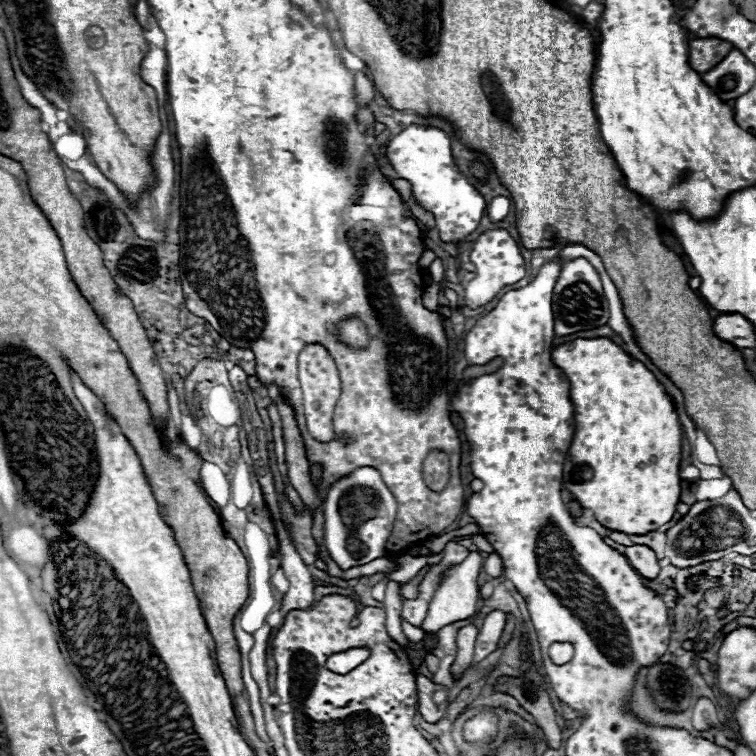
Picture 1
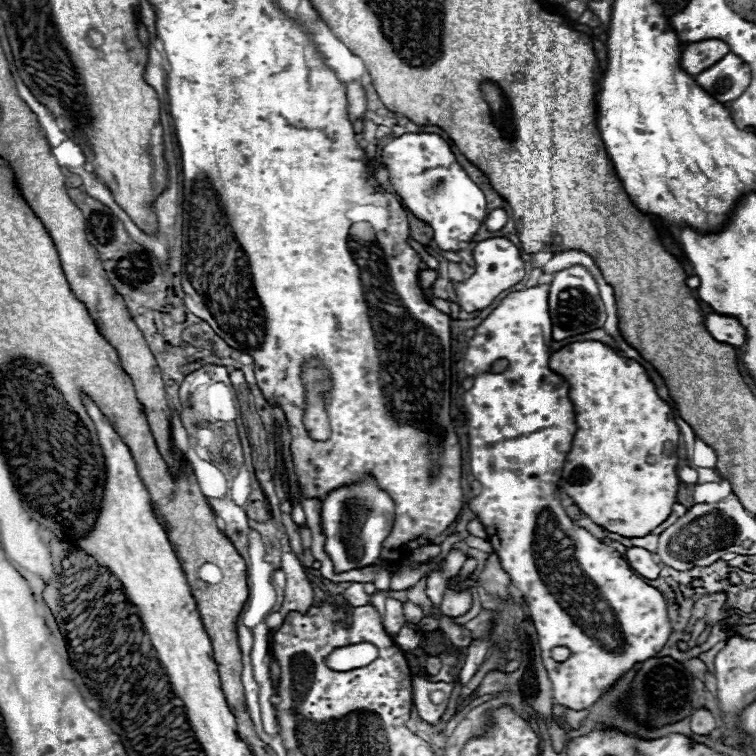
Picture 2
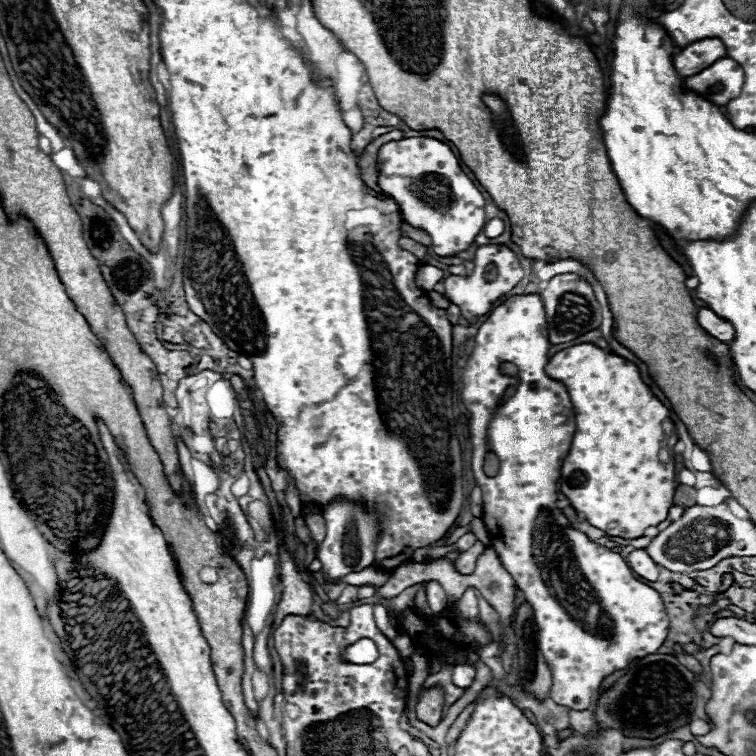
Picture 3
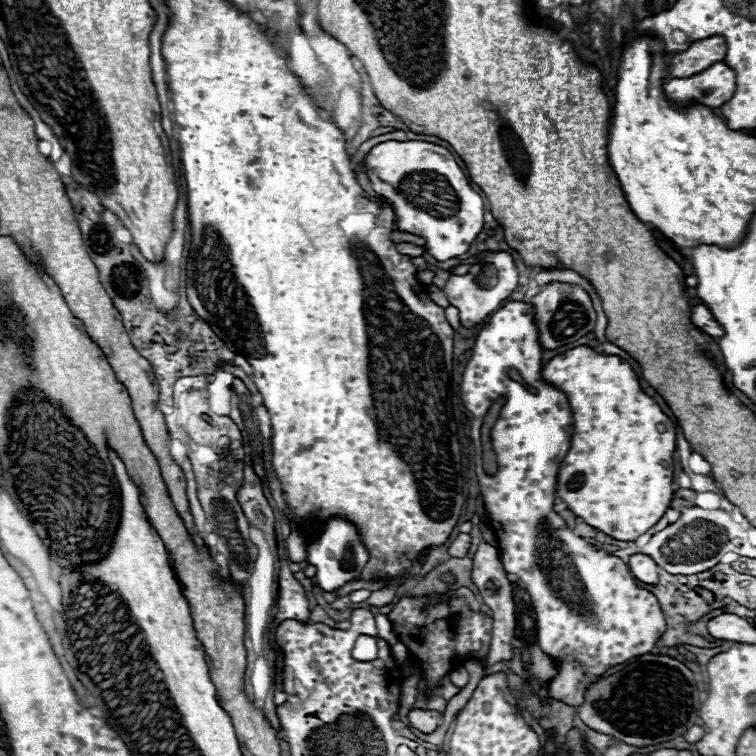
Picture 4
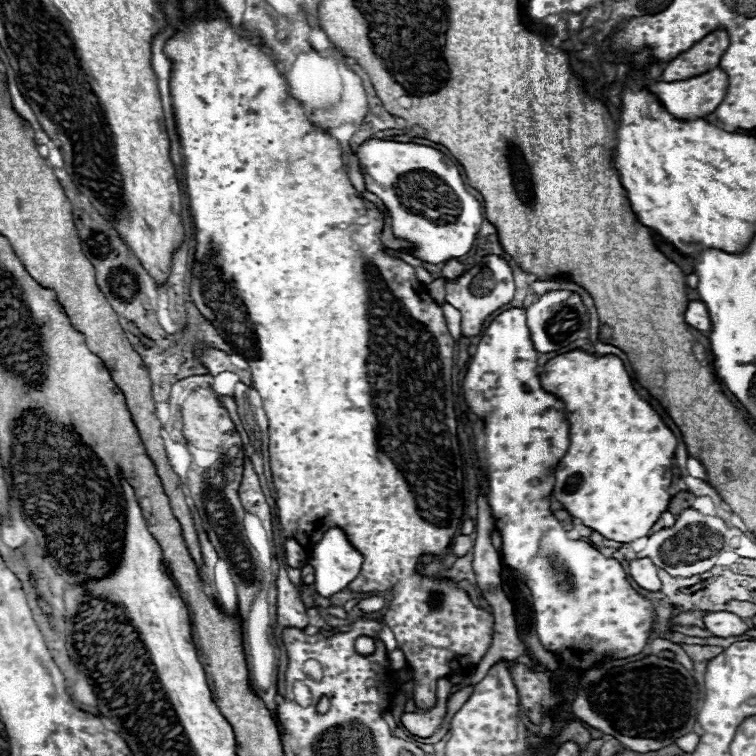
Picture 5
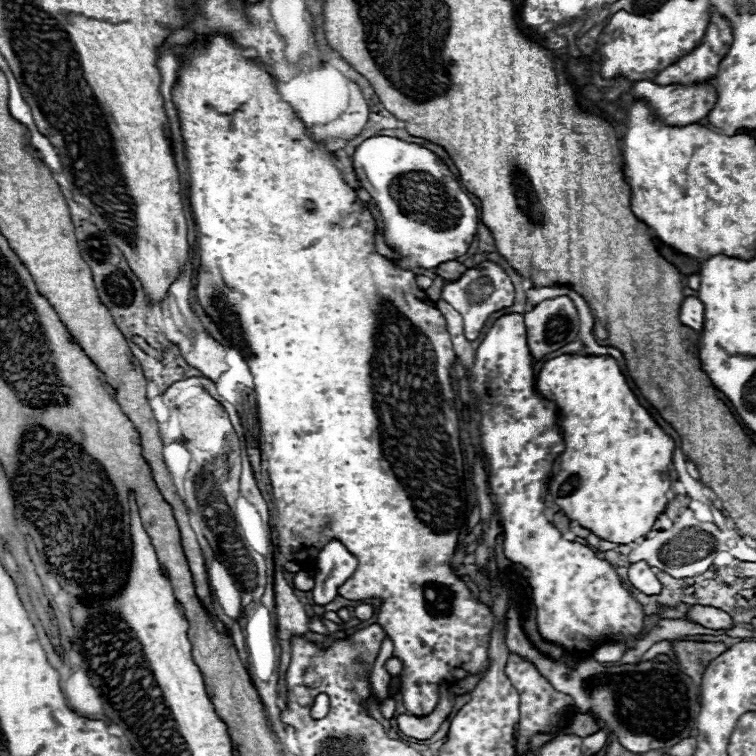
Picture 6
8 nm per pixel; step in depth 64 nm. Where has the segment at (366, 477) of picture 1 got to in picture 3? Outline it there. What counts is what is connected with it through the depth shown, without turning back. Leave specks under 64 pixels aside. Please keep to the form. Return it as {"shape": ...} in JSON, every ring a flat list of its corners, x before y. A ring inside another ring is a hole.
{"shape":[[332,502,324,510,324,520,326,520,326,536,314,548,316,560,322,564,320,572,324,576,324,582,336,584,336,580,348,576,350,572,360,572,374,562,374,546,378,538,372,536,372,528,370,528,372,524,376,524,374,516,364,514,364,510,348,502]]}

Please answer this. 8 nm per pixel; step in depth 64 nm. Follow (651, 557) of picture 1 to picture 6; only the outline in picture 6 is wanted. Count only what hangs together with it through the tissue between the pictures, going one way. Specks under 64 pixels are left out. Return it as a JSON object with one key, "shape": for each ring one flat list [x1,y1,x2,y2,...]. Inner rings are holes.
{"shape":[[636,562,628,566,628,578,634,588,638,588,644,594,658,594,662,590,662,584,656,578,654,568,650,568,646,562]]}

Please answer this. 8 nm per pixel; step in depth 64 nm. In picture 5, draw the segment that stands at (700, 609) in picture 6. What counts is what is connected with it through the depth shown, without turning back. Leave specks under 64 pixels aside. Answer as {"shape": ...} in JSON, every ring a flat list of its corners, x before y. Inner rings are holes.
{"shape":[[704,612,704,626,714,634,714,636,740,636,748,626,730,612]]}

